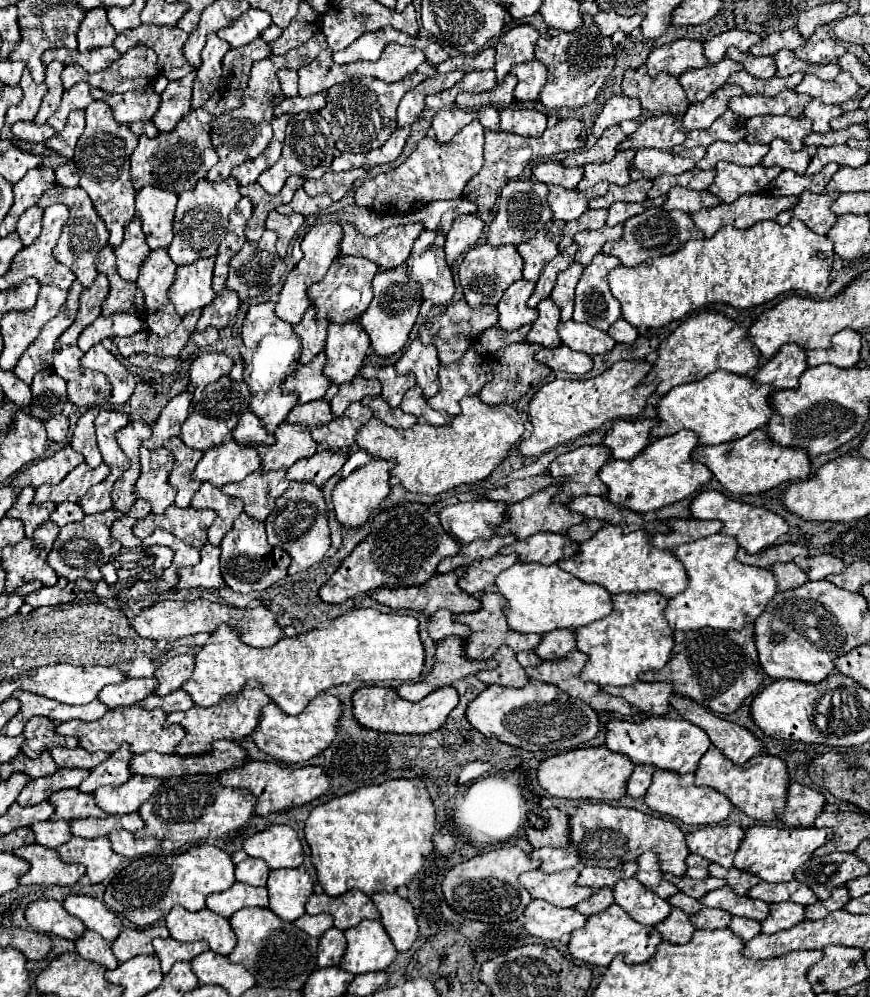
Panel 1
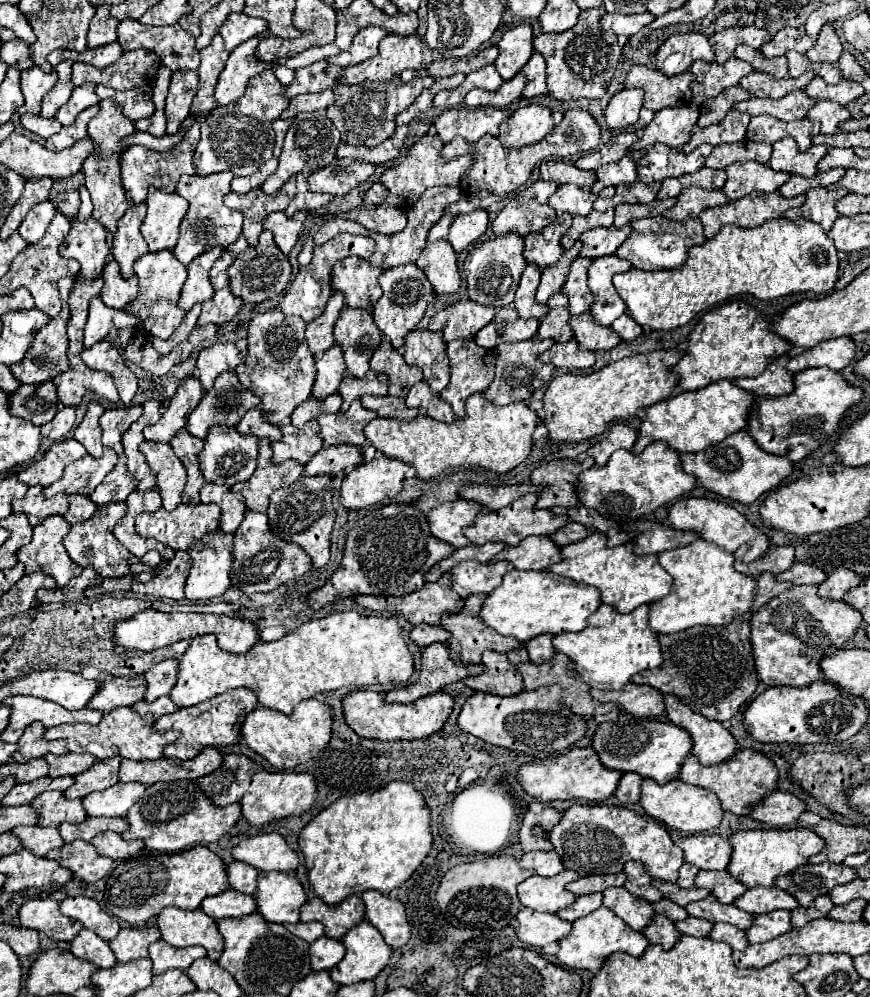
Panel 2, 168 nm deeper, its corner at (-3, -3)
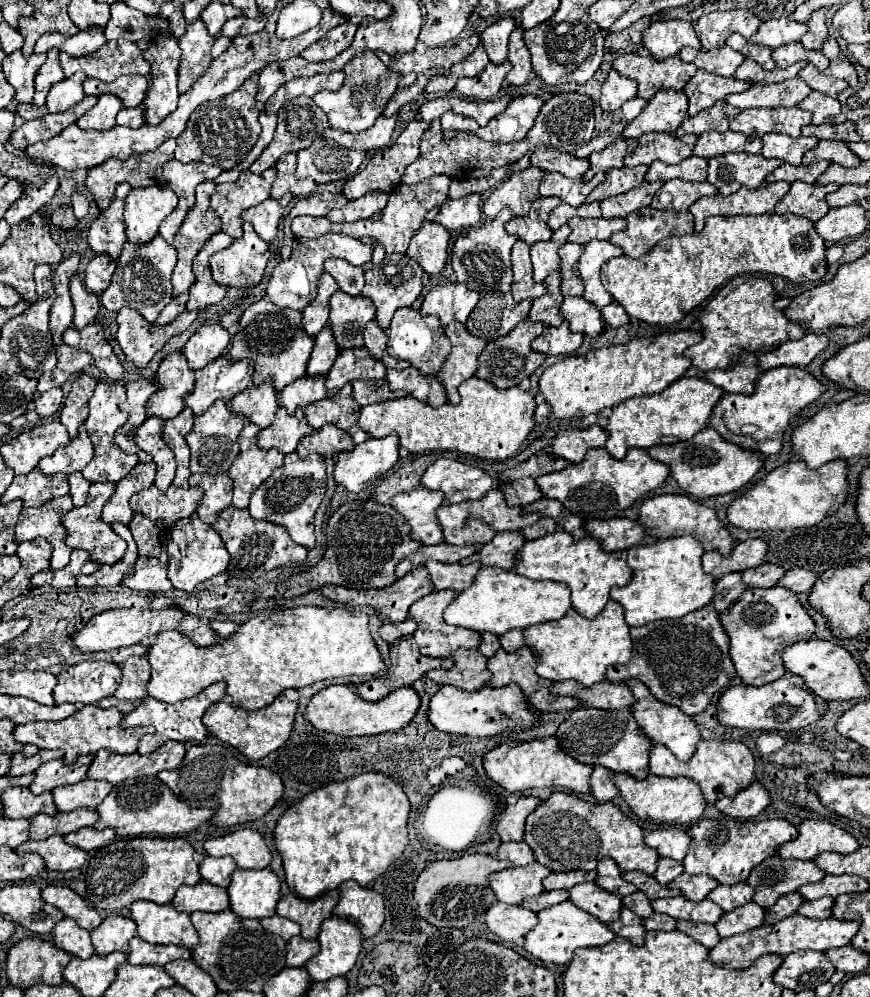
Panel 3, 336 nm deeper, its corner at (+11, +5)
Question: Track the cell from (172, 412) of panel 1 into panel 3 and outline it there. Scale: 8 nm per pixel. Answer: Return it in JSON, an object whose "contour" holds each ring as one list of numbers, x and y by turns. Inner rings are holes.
{"contour":[[168,354,156,372,156,380,160,382,160,390,152,396,148,414,162,416,164,420,178,416,186,406,184,396,194,390,194,370,188,368,184,354]]}

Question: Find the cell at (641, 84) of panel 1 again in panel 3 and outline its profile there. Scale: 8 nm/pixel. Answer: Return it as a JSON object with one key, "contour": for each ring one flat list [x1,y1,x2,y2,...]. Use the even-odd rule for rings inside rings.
{"contour":[[624,54,614,60,614,70,618,70,622,76,634,78,638,82,638,96,650,100,658,90,682,90,698,68,682,62,678,56,656,60,652,56]]}

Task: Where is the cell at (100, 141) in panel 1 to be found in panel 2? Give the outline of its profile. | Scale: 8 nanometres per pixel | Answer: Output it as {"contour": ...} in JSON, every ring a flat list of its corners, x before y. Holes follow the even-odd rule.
{"contour":[[102,100,100,102,100,112,90,120,88,124,88,136,92,140,92,144,96,144,94,152,84,160,82,170,86,176,86,186,90,190,92,196,92,204,94,204,94,212,92,216,112,234,116,232,116,222,124,216,124,212,132,206,136,206,134,200,128,198,124,186,122,186,122,178,120,178,120,158,122,158,122,140,126,136,132,136,136,132,134,124,124,118,120,114,120,110,116,108,114,100]]}

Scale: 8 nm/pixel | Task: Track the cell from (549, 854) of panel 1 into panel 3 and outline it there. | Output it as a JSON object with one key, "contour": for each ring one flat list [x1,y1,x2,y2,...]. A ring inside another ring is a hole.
{"contour":[[506,842,506,844,500,844,496,858,512,862,512,866,526,866,526,864,534,862,530,846,526,846,526,842]]}

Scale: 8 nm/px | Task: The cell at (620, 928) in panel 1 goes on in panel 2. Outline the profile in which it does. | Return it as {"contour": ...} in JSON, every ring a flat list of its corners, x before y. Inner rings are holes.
{"contour":[[600,906,598,910,594,910,592,914,572,922,572,932,558,942,560,950,558,950,558,960,568,966,568,968,576,968,576,970,590,970,590,972,598,972,602,968,602,964,606,962,606,958,614,952,626,952,634,958,640,958,646,948,650,946,648,938,642,936,642,932,636,932,632,928,628,928,612,910,608,910,606,906]]}

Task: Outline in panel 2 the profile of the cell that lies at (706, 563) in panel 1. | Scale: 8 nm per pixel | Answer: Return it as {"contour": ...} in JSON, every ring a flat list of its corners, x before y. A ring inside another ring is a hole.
{"contour":[[696,540,690,546,682,546,682,548,660,554,660,564,674,578,674,588,664,600,650,604,650,622,648,624,652,630,662,632,662,634,674,634,674,632,682,632,692,626,728,626,738,616,744,616,750,612,752,602,756,598,756,578,736,572,734,554,724,550,722,546,712,544,708,540]]}

